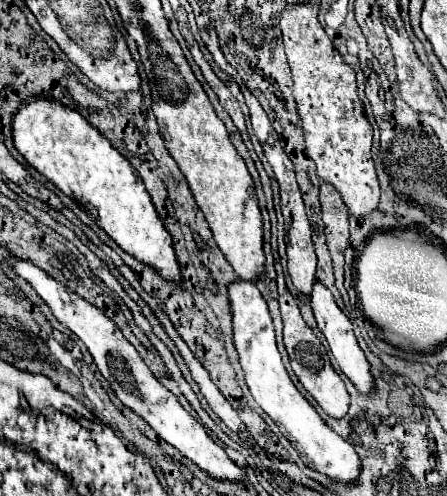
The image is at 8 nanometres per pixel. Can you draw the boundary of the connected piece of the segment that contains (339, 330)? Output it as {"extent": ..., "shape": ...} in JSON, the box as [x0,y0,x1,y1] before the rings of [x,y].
{"extent":[310,283,374,395],"shape":[[[314,283],[314,291],[312,291],[312,297],[310,297],[310,303],[312,303],[312,311],[314,311],[314,317],[318,321],[318,329],[324,333],[328,345],[330,345],[330,351],[334,355],[334,359],[338,361],[340,365],[340,371],[354,383],[354,387],[364,393],[364,395],[372,395],[374,393],[374,377],[370,373],[370,363],[364,355],[364,351],[360,349],[356,337],[354,337],[354,329],[352,329],[352,323],[350,319],[340,311],[340,307],[336,305],[332,293],[322,285],[322,283]]]}

